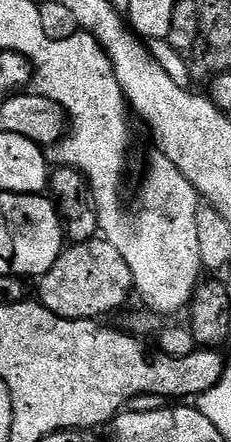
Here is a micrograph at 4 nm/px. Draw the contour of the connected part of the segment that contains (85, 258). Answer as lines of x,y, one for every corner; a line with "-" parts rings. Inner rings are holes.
102,236
94,237
89,242
65,245
58,260
54,260
54,268
40,275
38,285
40,305
63,318
99,319
99,314
118,309
134,294
130,264
126,264
126,260
122,260
122,252
118,252
118,248

